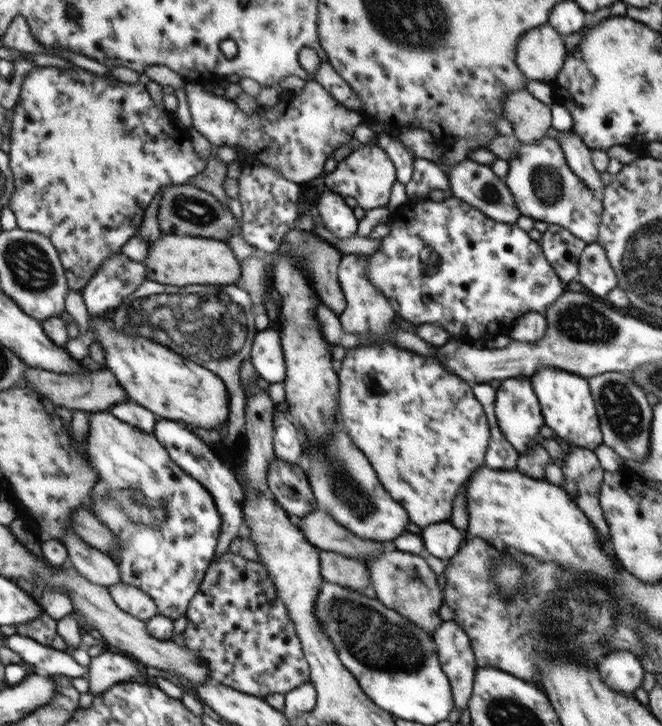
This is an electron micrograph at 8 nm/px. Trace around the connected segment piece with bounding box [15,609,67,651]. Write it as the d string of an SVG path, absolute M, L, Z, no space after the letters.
M43 609L43 614L33 620L33 622L25 622L24 624L16 624L18 635L22 635L44 646L65 651L66 641L57 628L57 620L54 620Z

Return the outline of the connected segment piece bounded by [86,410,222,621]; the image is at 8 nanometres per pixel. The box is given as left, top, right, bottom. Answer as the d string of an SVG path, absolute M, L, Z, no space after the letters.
M109 410L88 413L88 436L87 448L89 455L89 465L95 470L95 474L99 476L92 487L90 496L92 504L92 514L99 518L102 524L105 524L112 534L117 536L117 551L110 553L112 560L118 565L121 582L134 586L145 592L154 600L157 606L157 614L170 618L173 621L178 620L187 611L193 596L199 591L199 586L203 581L206 569L210 559L215 556L216 547L219 541L220 527L222 519L216 509L213 496L202 486L200 482L194 480L189 474L186 474L180 466L178 466L170 456L170 453L160 444L160 441L151 434L142 432L122 420L118 420Z

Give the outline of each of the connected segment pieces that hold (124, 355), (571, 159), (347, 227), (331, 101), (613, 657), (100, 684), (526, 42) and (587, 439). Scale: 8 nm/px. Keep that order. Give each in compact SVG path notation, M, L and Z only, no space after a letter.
M105 314L99 316L90 316L91 326L96 332L96 343L100 343L105 350L105 368L114 374L117 381L127 393L129 399L140 403L140 406L153 412L155 416L173 421L179 421L182 424L193 424L200 428L210 430L219 428L223 422L228 420L230 412L229 393L222 381L214 372L190 362L190 360L180 356L177 352L170 350L167 346L158 344L142 336L130 337L119 333L113 327L113 320L104 319Z
M573 129L561 131L557 138L569 167L587 184L589 189L602 201L605 185L600 180L600 172L593 167L591 149L584 144Z
M323 192L317 201L317 210L321 223L338 239L350 239L356 235L359 220L337 192Z
M315 80L306 81L302 92L294 95L290 100L280 100L273 107L264 108L262 116L256 113L244 112L234 100L219 97L207 91L205 85L185 83L185 93L192 117L192 126L213 146L233 146L242 148L244 156L252 154L252 158L259 164L264 164L277 170L284 178L302 184L303 186L313 178L325 174L324 162L332 157L332 152L342 144L354 140L354 128L364 120L363 113L343 107L322 85Z
M616 650L603 657L599 669L601 681L605 682L612 690L622 694L632 694L642 686L644 680L644 667L642 661L629 650Z
M107 649L91 658L87 681L89 692L101 694L116 683L128 681L132 676L140 676L136 669L136 661L123 652Z
M546 23L520 37L516 62L528 80L548 83L556 78L568 53L562 36Z
M542 367L530 377L530 380L540 403L545 425L556 433L557 438L567 448L576 446L594 451L603 443L600 419L586 377Z

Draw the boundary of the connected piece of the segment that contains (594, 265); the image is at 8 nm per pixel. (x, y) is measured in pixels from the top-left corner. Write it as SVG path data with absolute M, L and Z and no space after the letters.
M588 244L584 248L579 258L576 280L597 299L608 296L608 292L617 286L616 273L602 245Z

